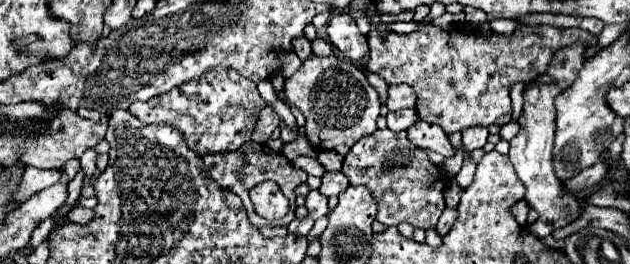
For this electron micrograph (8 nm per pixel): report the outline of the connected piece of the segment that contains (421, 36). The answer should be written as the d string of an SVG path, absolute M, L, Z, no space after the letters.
M431 24L419 26L411 34L395 34L387 30L373 28L369 34L369 62L367 68L373 74L379 74L387 84L405 82L417 94L417 114L421 120L443 126L447 134L463 132L469 126L491 126L491 124L507 124L511 122L511 98L509 90L515 82L531 82L541 72L547 70L549 58L555 50L573 44L577 40L589 40L597 44L597 38L581 28L555 28L555 26L519 26L511 38L501 34L493 34L485 38L477 32L463 32L463 30L439 30Z

